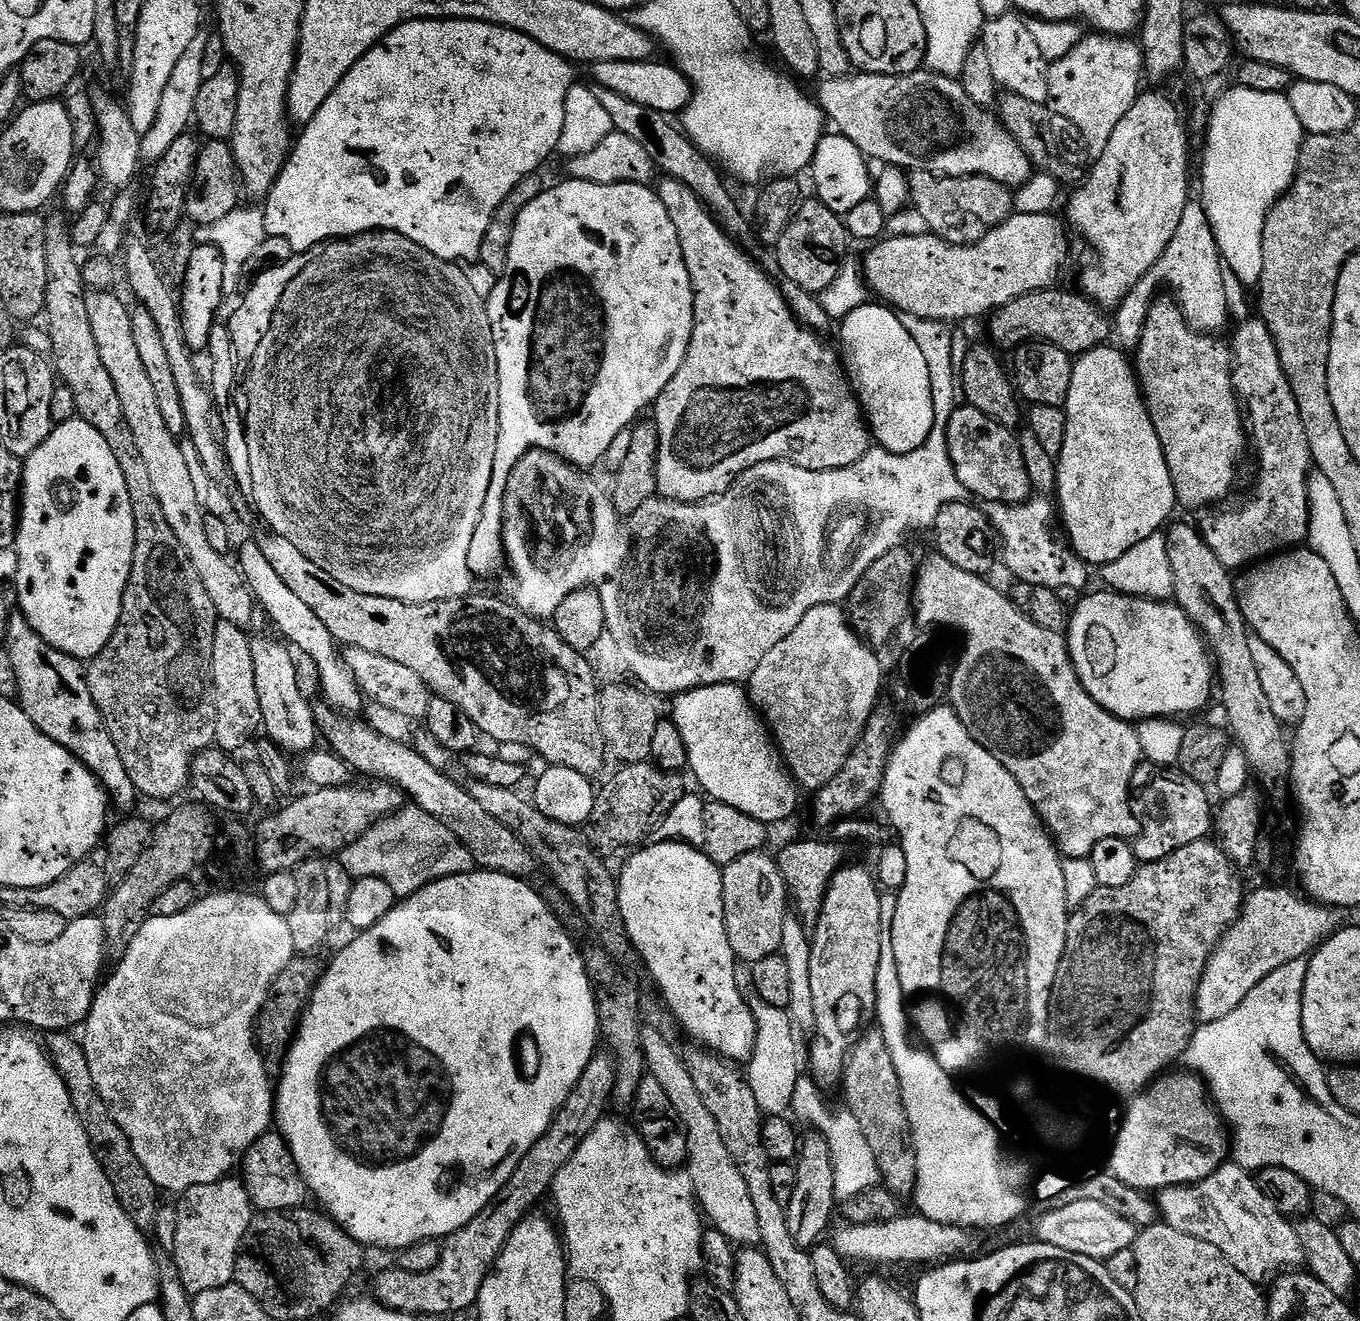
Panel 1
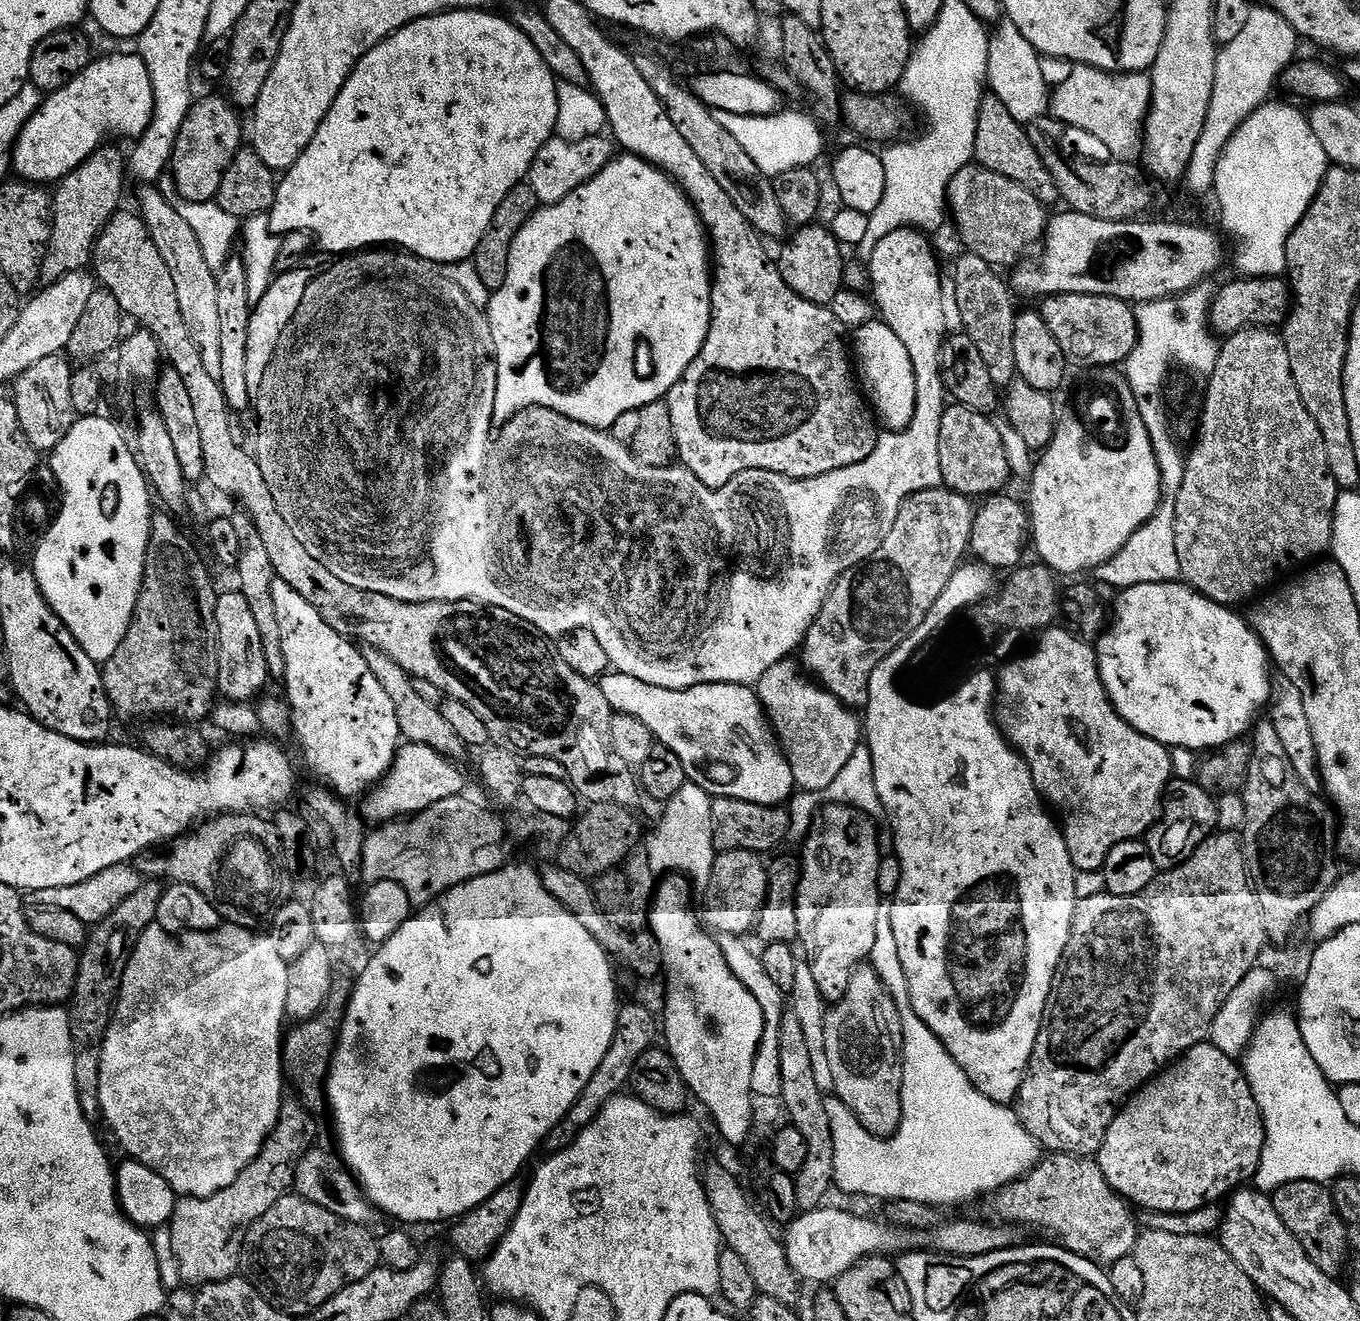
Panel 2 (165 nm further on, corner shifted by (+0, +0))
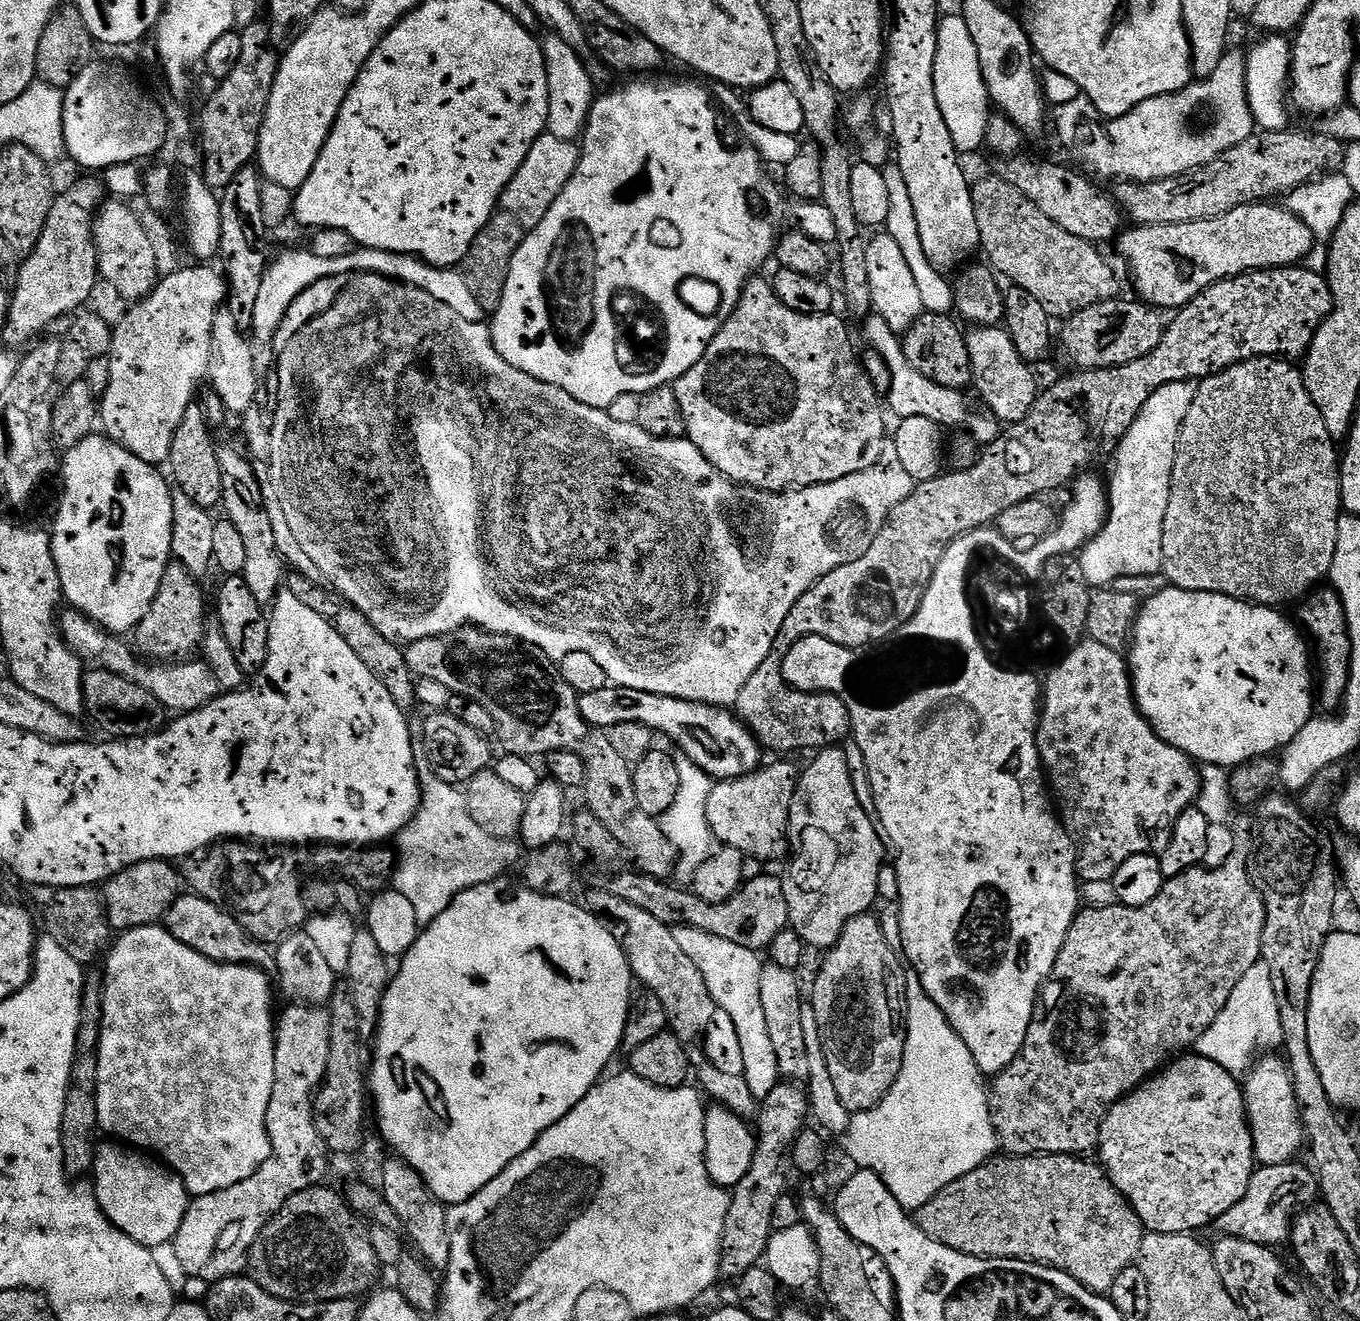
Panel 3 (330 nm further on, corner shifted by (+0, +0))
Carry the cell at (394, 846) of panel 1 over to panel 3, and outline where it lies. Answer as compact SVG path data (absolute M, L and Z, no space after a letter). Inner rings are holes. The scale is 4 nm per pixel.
M417 755L416 773L420 779L422 799L416 816L395 837L394 852L398 859L396 870L392 873L392 884L414 906L417 922L421 926L429 926L450 906L450 902L454 902L458 894L474 886L495 885L499 876L506 875L516 863L519 865L522 848L515 839L500 840L494 834L486 834L486 830L482 830L482 826L478 826L478 822L474 820L474 814L470 814L467 795L457 785L447 784L445 780L438 778L427 756Z

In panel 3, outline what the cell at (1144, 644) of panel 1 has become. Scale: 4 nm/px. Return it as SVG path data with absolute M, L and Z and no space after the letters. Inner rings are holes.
M1171 586L1166 587L1161 593L1156 593L1153 596L1147 597L1147 599L1140 604L1140 614L1136 618L1136 626L1130 641L1130 653L1132 652L1132 656L1130 655L1132 692L1136 696L1136 704L1140 708L1140 712L1148 720L1148 725L1156 731L1158 738L1162 738L1170 746L1174 746L1178 750L1182 750L1188 756L1191 756L1193 761L1199 762L1200 764L1223 764L1225 766L1235 766L1237 764L1241 764L1242 762L1246 762L1247 760L1252 760L1256 756L1271 756L1279 753L1279 748L1284 748L1287 744L1290 744L1290 746L1296 744L1296 739L1302 730L1302 726L1306 726L1309 720L1313 719L1314 716L1314 712L1312 712L1312 696L1314 700L1314 664L1313 661L1312 664L1308 661L1308 652L1310 656L1310 648L1306 643L1305 633L1301 631L1295 623L1292 625L1282 613L1283 611L1274 608L1264 608L1260 604L1248 604L1244 600L1235 600L1229 596L1223 596L1222 594L1210 594L1209 592L1187 592L1181 588L1173 588Z

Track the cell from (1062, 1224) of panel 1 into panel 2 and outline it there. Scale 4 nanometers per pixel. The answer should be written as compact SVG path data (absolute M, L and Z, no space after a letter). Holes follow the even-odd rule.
M821 1206L811 1212L800 1212L783 1233L782 1243L786 1250L786 1258L796 1271L801 1281L816 1286L831 1285L839 1276L846 1274L850 1266L854 1266L867 1256L899 1257L905 1252L931 1250L941 1256L985 1256L991 1252L1001 1252L1003 1248L1011 1248L1017 1243L1017 1229L1005 1226L1000 1222L983 1224L980 1220L952 1220L941 1222L927 1232L919 1232L910 1228L896 1228L893 1224L881 1222L879 1219L867 1220L864 1216L855 1216L852 1212L843 1212L840 1208Z

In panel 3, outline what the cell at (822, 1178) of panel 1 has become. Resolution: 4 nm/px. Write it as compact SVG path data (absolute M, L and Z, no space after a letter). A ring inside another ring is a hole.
M768 962L760 970L760 989L762 990L762 1010L766 1014L766 1030L770 1034L770 1043L774 1045L774 1058L776 1059L776 1071L785 1081L788 1082L806 1082L810 1078L810 1050L806 1050L806 1033L802 1027L802 1006L806 1003L805 997L800 997L800 979L801 977L790 970L782 970L782 966Z

